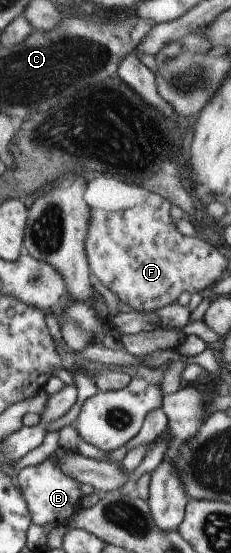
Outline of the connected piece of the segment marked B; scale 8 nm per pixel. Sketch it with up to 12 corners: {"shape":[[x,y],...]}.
{"shape":[[52,458],[16,482],[33,524],[66,526],[82,508],[80,484]]}

